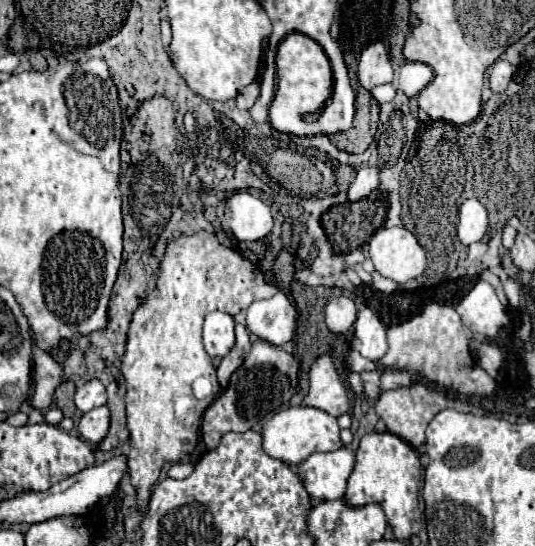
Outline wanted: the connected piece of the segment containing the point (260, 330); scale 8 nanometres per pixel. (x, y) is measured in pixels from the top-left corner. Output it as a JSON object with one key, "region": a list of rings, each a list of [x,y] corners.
{"region":[[[279,290],[269,300],[257,300],[247,310],[247,330],[275,346],[283,346],[295,334],[297,308]]]}

